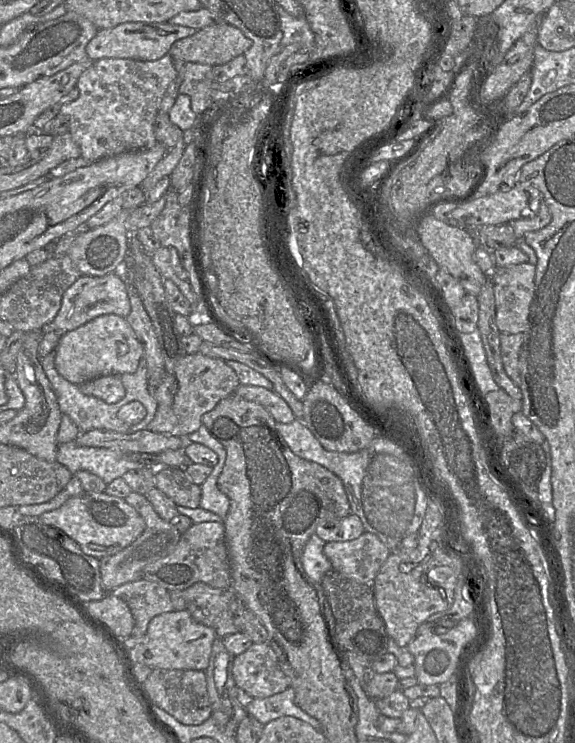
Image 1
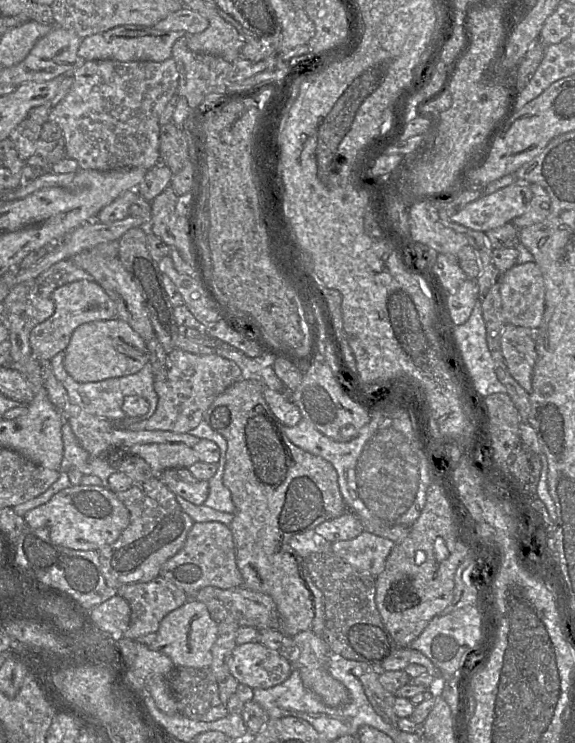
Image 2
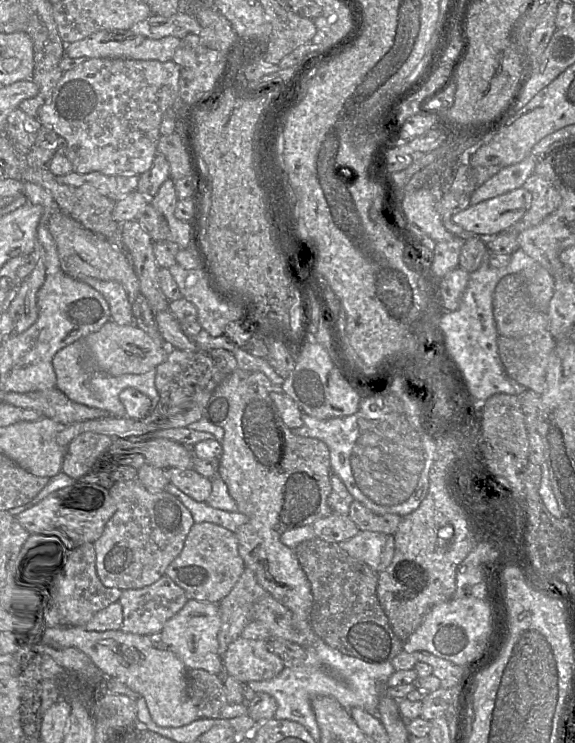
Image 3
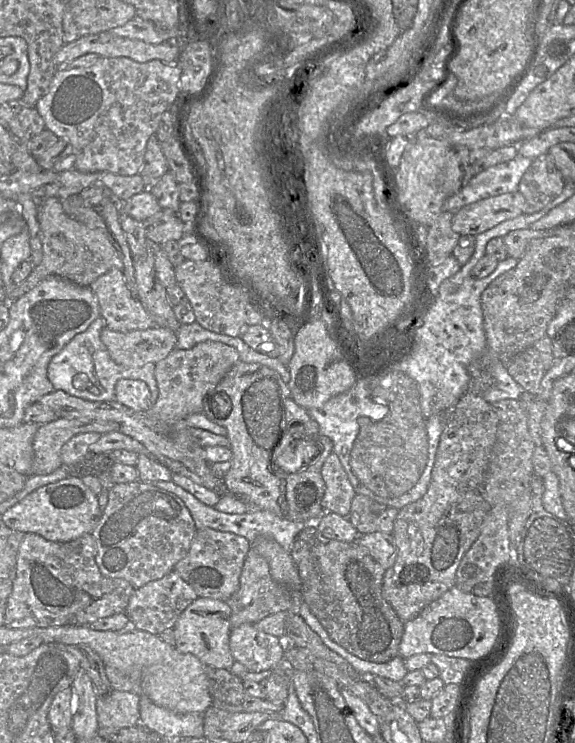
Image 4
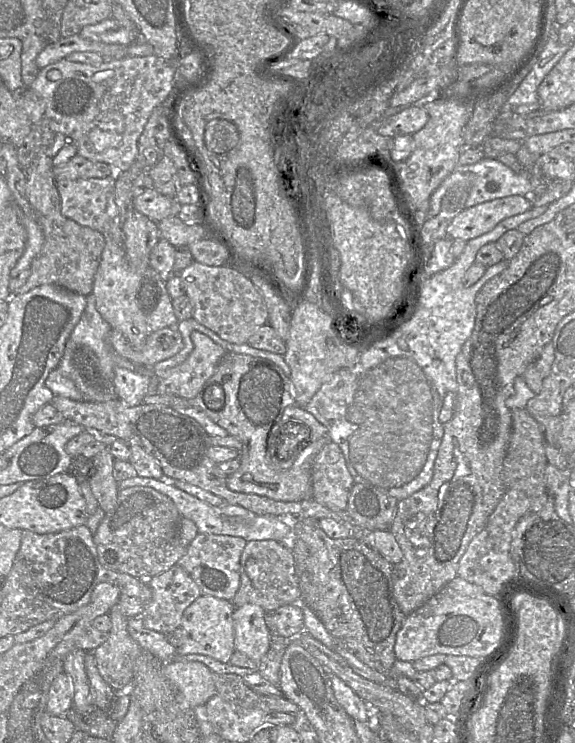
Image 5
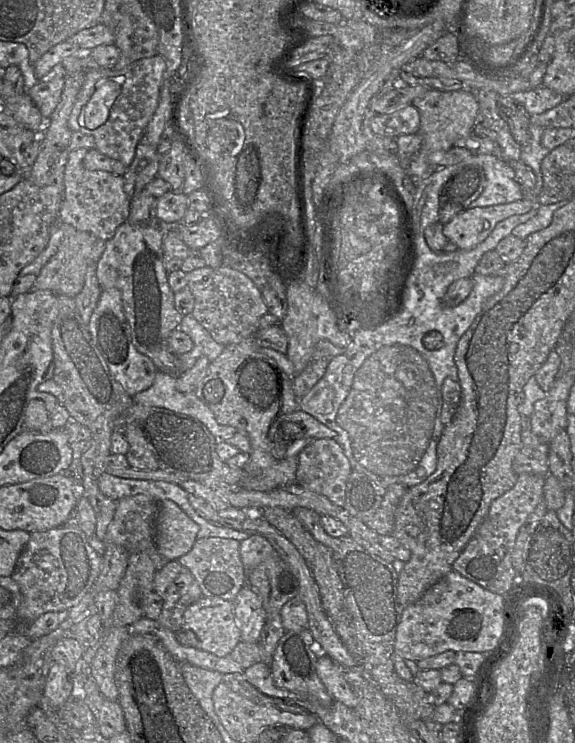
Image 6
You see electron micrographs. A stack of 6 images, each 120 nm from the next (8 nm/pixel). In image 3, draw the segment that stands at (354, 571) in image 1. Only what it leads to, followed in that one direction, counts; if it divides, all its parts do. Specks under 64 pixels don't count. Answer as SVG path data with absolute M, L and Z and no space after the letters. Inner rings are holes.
M359 531L354 537L346 541L338 542L338 544L350 556L364 562L377 573L385 570L394 556L393 535L386 535L380 532Z

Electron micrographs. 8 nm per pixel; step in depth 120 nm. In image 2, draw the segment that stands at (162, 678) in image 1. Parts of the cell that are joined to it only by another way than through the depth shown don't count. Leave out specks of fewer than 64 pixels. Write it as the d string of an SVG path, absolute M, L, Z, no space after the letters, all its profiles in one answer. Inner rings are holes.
M175 666L169 675L169 685L179 713L196 721L211 722L229 714L220 700L218 684L210 666Z

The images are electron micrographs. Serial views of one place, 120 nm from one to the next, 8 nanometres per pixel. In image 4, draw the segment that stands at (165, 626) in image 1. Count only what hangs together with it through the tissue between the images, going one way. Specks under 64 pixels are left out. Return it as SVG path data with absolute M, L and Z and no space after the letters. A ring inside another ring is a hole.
M197 597L179 616L173 629L175 647L196 656L207 668L230 669L235 662L229 647L231 608L226 601Z

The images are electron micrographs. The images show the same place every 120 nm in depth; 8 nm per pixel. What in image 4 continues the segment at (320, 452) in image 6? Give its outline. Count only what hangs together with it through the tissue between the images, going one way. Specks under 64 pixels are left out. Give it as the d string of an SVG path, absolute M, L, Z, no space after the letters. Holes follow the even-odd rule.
M334 452L326 459L321 469L321 475L326 485L321 501L324 512L333 512L348 517L356 493L345 469Z

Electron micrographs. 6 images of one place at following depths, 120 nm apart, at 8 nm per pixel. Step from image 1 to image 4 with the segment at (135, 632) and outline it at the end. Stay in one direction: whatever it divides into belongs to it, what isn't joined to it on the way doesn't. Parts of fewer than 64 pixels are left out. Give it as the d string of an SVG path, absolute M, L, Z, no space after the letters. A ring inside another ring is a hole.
M172 570L161 579L137 588L130 597L126 614L135 630L159 635L169 628L173 628L181 613L197 597L194 589L175 570Z

